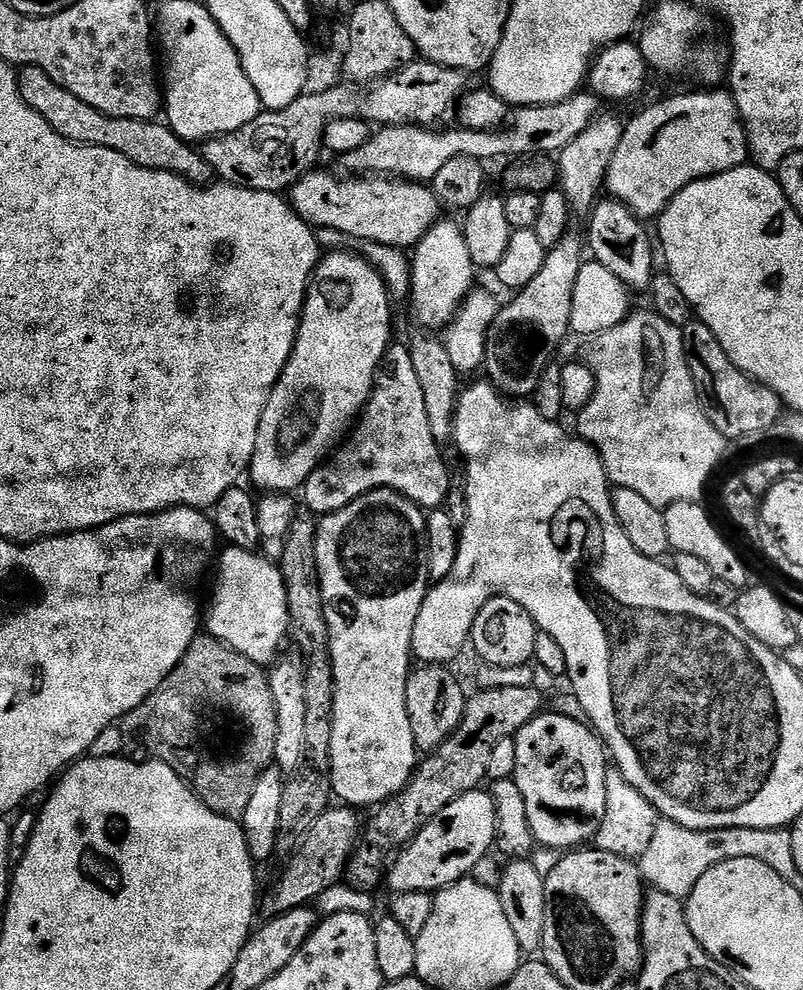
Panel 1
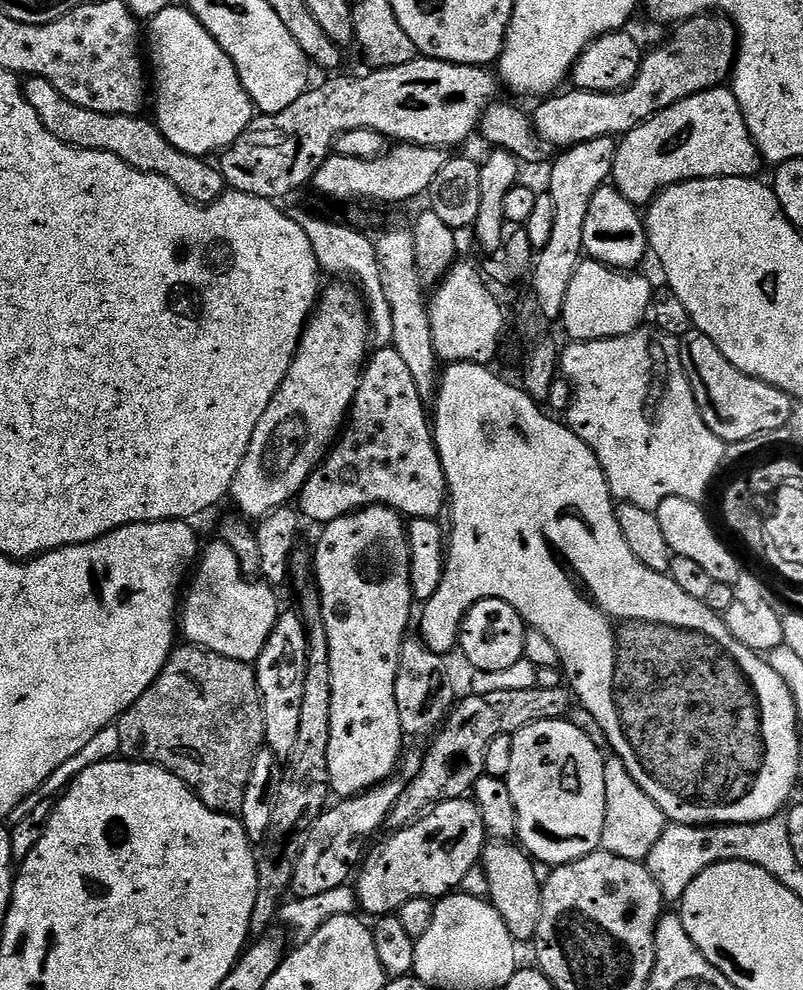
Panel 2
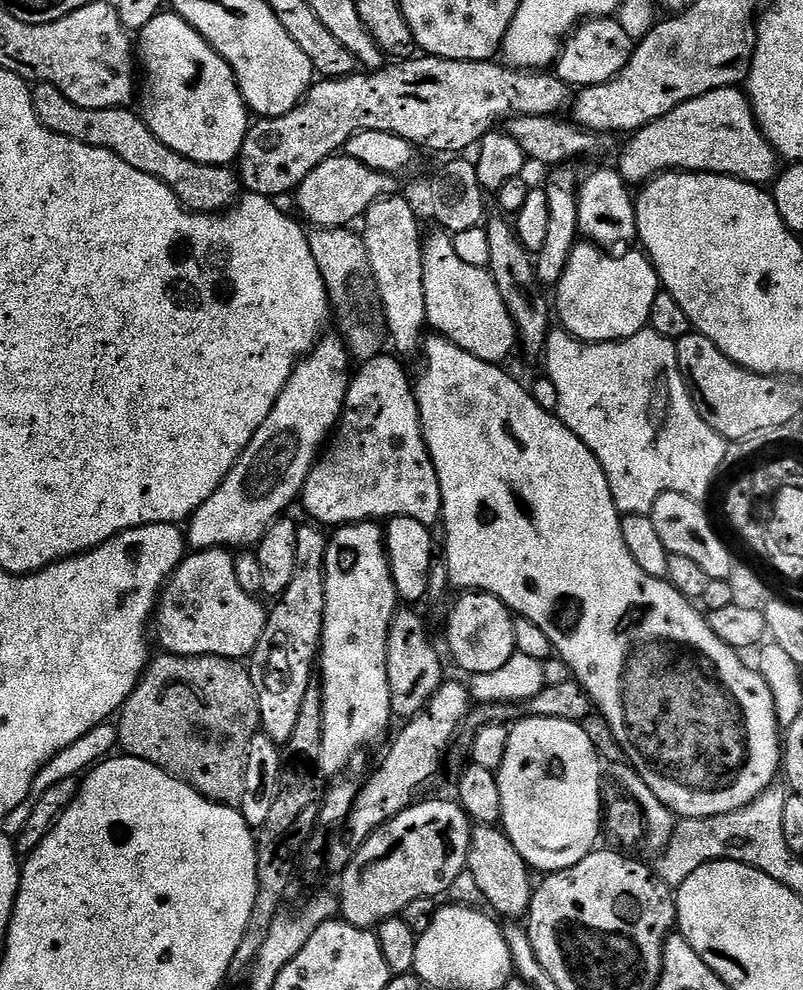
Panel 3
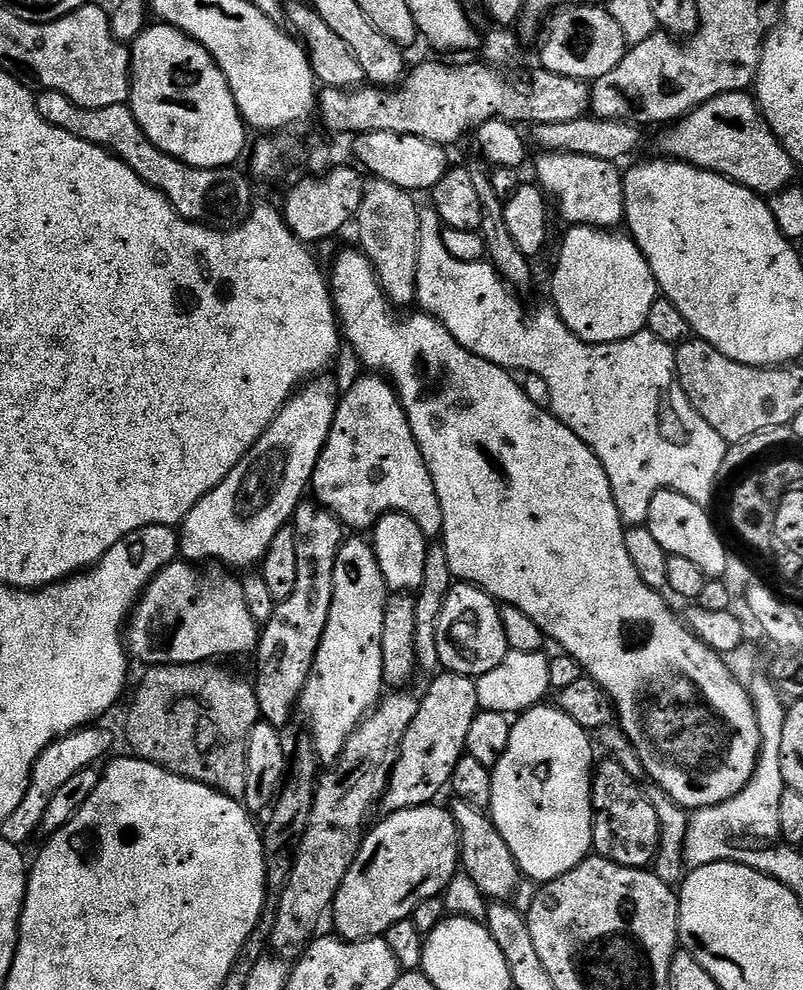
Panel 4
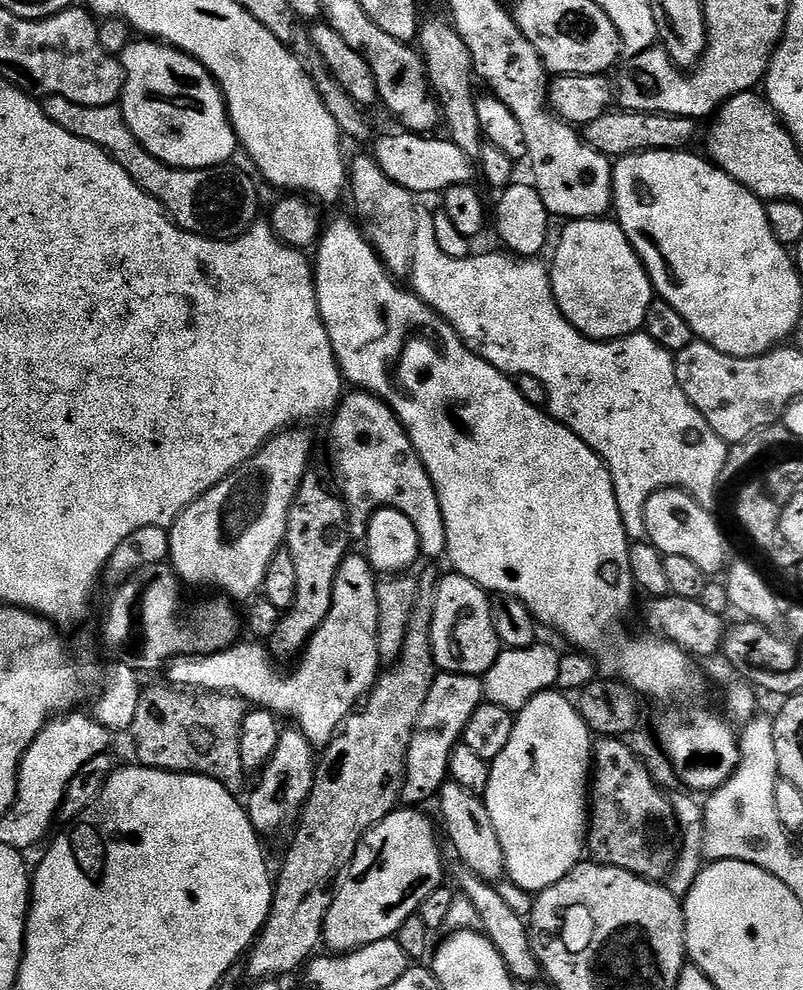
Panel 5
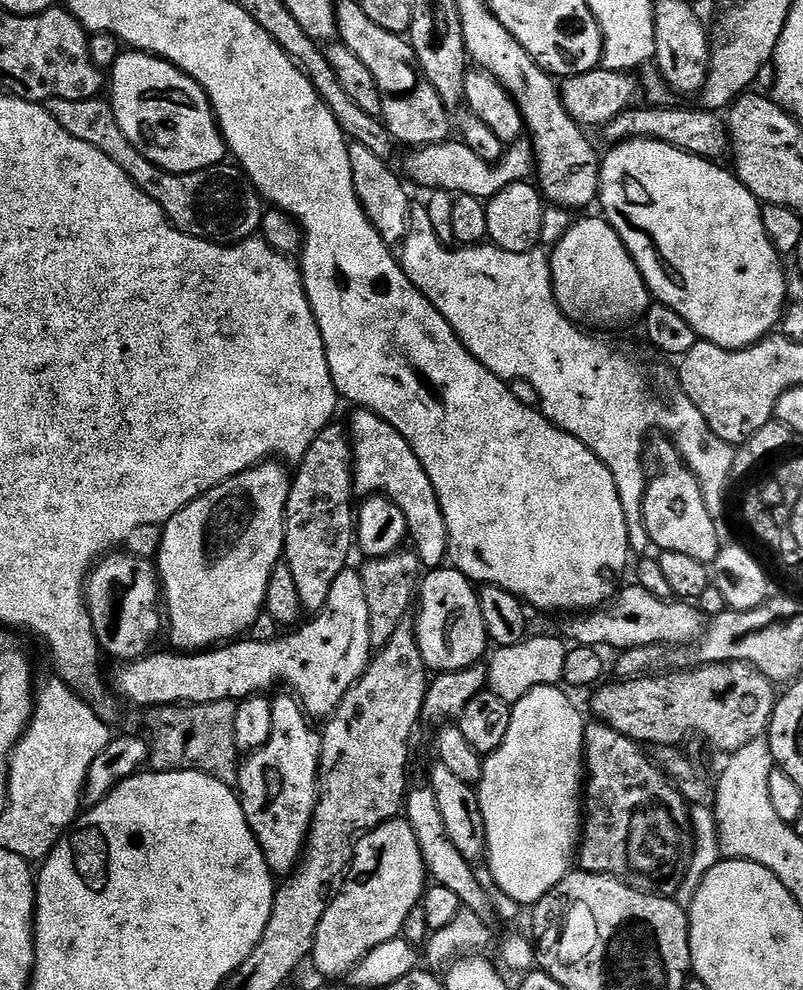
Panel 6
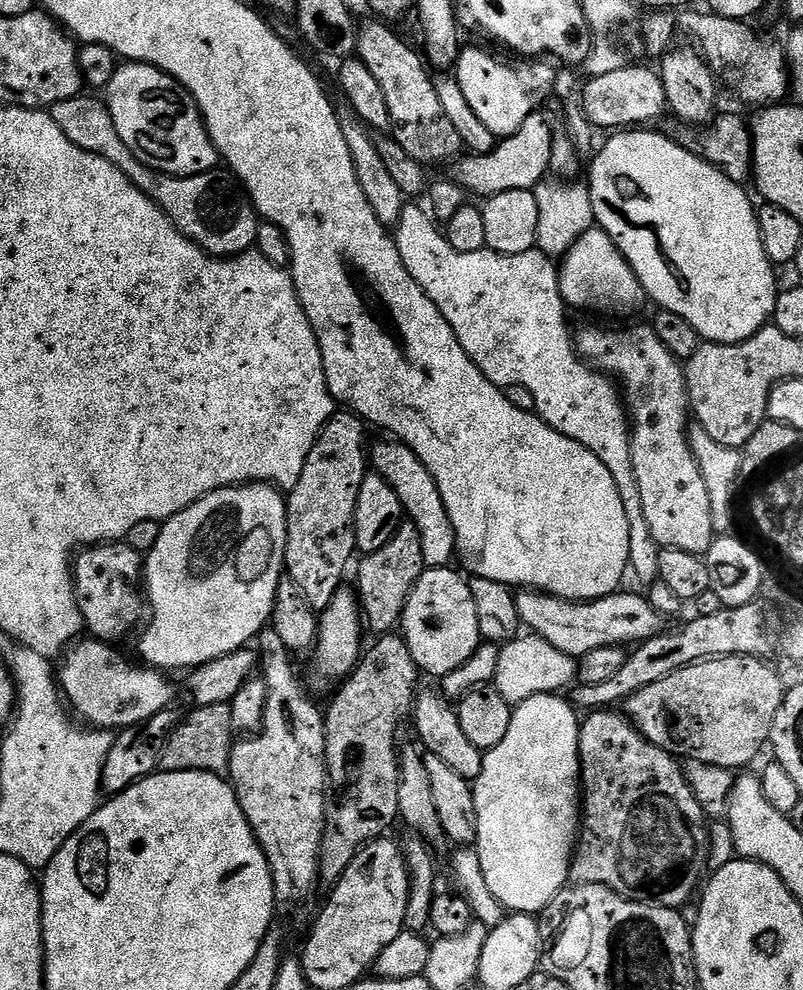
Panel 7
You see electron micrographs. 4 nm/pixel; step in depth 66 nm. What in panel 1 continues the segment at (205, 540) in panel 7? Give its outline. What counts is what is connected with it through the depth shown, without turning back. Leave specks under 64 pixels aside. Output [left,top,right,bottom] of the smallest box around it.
[250,250,393,494]

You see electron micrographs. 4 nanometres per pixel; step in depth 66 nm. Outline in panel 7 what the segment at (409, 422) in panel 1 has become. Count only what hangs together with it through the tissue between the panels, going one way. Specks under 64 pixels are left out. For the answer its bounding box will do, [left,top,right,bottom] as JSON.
[370,438,457,568]

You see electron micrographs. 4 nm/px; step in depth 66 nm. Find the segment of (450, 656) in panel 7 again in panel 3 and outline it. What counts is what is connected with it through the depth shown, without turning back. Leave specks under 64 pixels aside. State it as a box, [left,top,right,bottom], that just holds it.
[444,591,517,676]

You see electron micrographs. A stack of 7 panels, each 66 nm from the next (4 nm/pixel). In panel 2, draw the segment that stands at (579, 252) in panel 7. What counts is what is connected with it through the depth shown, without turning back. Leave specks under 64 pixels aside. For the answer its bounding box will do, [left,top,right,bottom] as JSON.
[560,258,654,342]

